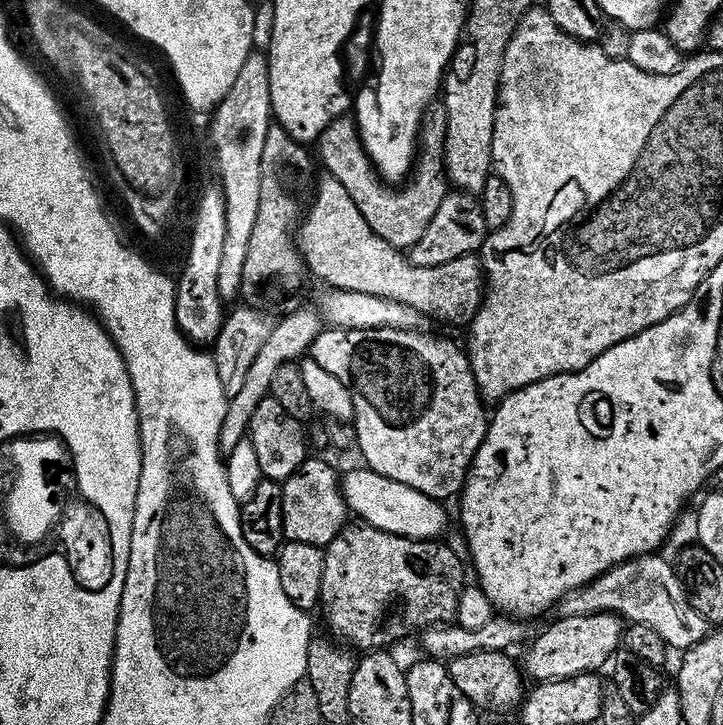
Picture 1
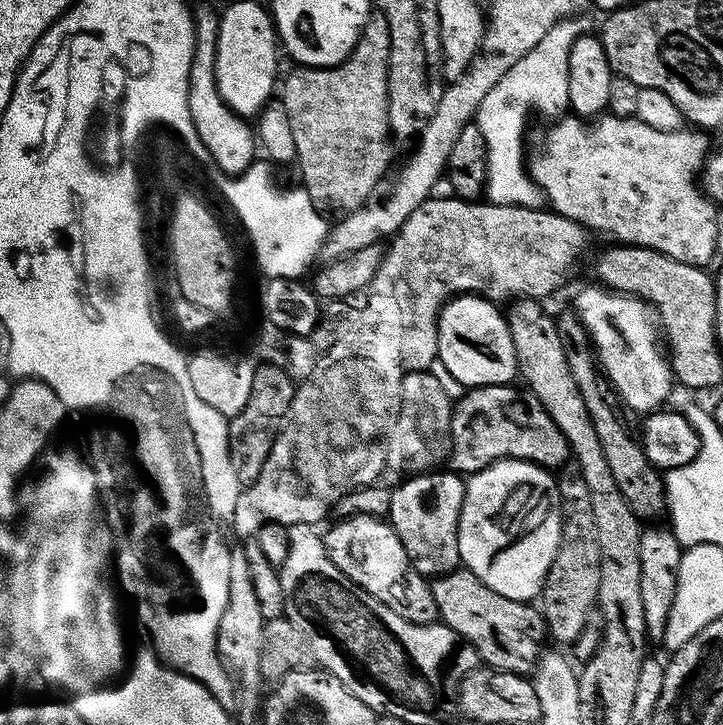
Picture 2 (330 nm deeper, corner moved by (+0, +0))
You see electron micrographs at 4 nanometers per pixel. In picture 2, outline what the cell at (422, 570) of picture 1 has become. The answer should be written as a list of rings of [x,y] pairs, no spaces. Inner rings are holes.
[[[463,566],[435,577],[431,585],[439,619],[450,625],[467,644],[475,646],[487,667],[519,676],[528,676],[535,669],[546,641],[545,622],[539,607],[506,598],[498,594],[498,590],[490,590],[482,578]]]

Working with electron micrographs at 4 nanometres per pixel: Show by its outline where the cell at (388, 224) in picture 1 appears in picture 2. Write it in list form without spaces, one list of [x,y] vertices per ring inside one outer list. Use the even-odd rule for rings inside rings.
[[[372,10],[369,11],[368,21],[354,46],[354,50],[346,57],[341,64],[335,64],[329,68],[305,68],[303,66],[293,67],[293,72],[288,77],[283,77],[278,88],[278,99],[285,107],[287,121],[290,122],[291,133],[294,134],[294,147],[296,149],[295,163],[300,164],[300,176],[302,187],[308,192],[312,205],[325,214],[340,212],[336,214],[347,214],[353,212],[355,208],[369,203],[372,191],[376,188],[376,183],[388,172],[388,167],[392,164],[392,144],[394,137],[390,126],[390,114],[388,113],[388,63],[390,62],[390,22],[386,22],[386,14]]]

